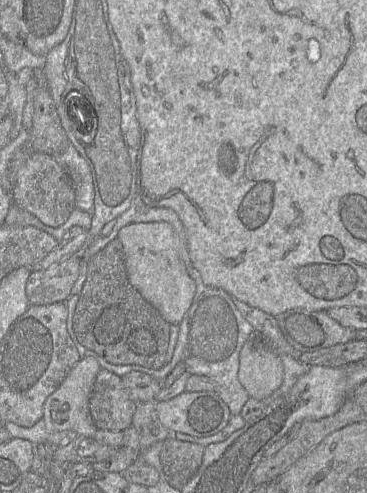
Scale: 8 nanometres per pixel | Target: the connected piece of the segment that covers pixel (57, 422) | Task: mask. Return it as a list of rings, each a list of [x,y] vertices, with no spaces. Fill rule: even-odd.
[[[92,357],[80,360],[67,375],[59,388],[44,403],[43,420],[49,432],[74,431],[79,436],[94,438],[97,430],[89,410],[89,399],[96,376],[101,367]]]

